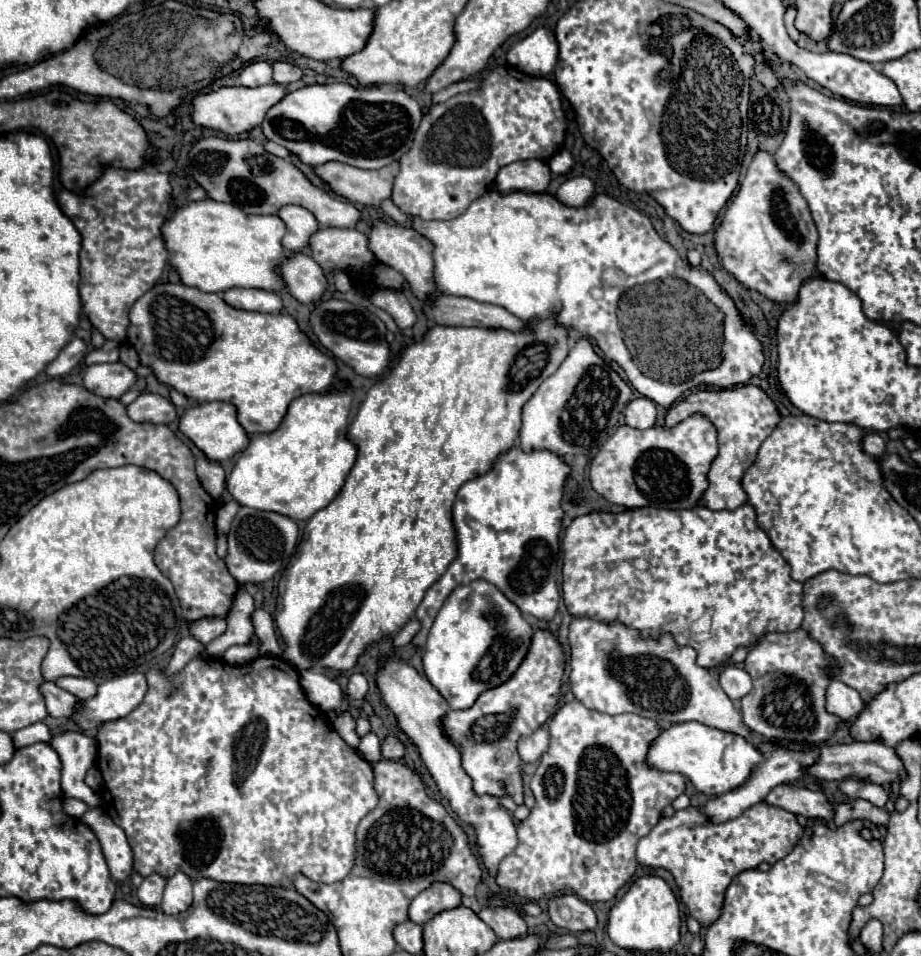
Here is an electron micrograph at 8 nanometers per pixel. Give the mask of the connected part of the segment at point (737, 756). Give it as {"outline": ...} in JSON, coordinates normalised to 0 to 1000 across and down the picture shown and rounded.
{"outline":[[[742,755],[718,766],[718,770],[705,782],[702,797],[713,805],[739,808],[759,828],[768,833],[781,833],[807,822],[815,812],[815,805],[828,795],[831,789],[807,770],[770,762],[761,755]]]}

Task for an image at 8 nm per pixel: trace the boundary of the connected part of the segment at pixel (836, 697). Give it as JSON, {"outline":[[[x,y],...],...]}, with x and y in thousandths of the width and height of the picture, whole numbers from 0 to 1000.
{"outline":[[[907,711],[904,715],[907,715],[907,722],[898,724],[898,743],[902,747],[909,747],[915,753],[922,753],[922,751],[931,749],[939,738],[933,724],[922,720],[913,711]]]}

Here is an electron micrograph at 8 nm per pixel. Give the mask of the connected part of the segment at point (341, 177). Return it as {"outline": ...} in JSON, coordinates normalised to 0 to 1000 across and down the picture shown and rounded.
{"outline":[[[355,169],[344,174],[342,180],[379,211],[398,218],[412,218],[418,207],[425,207],[427,188],[433,180],[433,169],[420,172],[412,178],[392,178],[370,169]]]}

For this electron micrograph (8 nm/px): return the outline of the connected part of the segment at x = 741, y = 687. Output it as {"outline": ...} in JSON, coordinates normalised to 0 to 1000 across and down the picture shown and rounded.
{"outline":[[[785,695],[781,699],[781,715],[794,732],[805,732],[815,724],[815,707],[798,695]]]}

